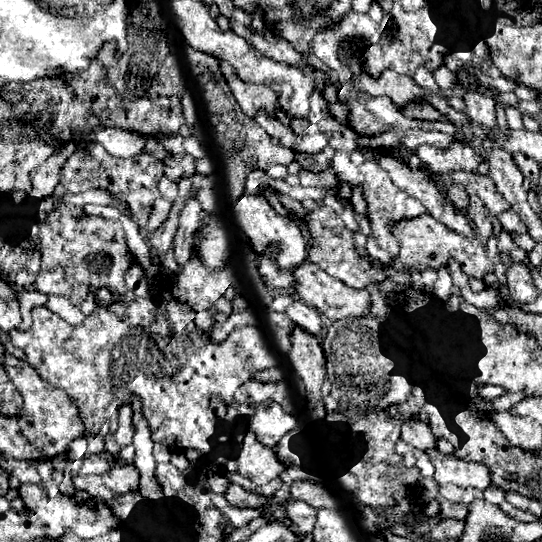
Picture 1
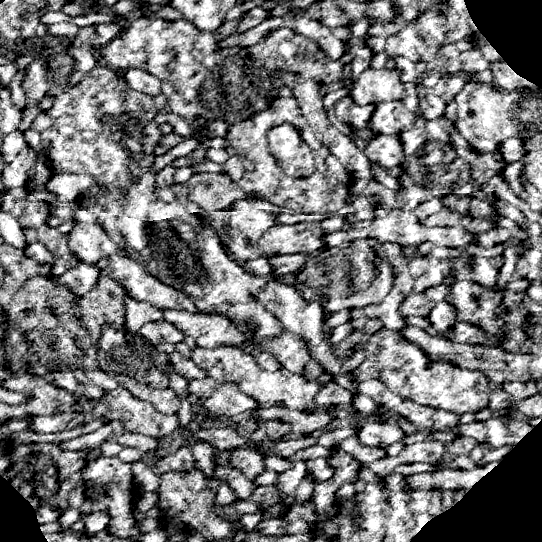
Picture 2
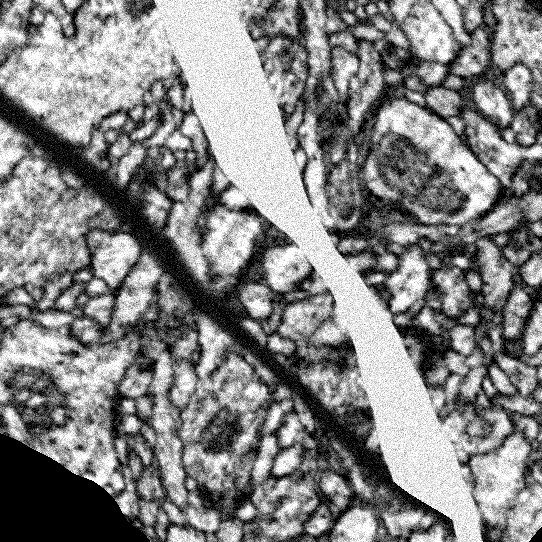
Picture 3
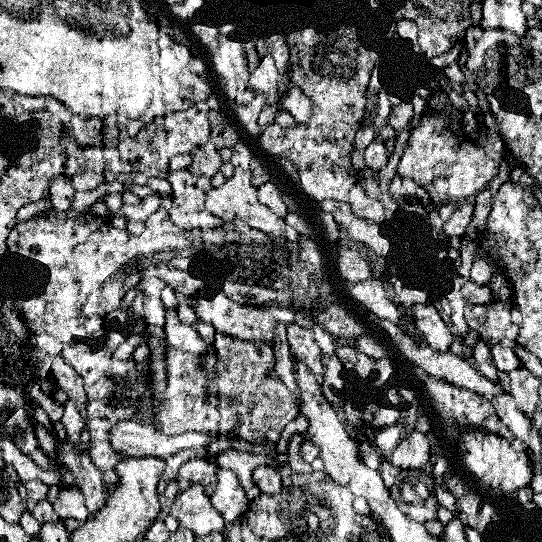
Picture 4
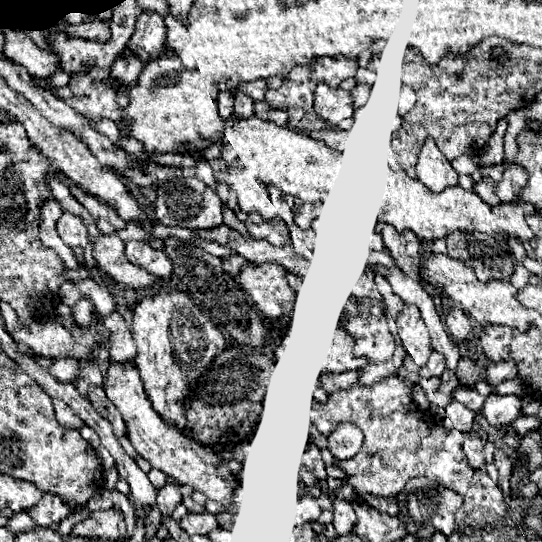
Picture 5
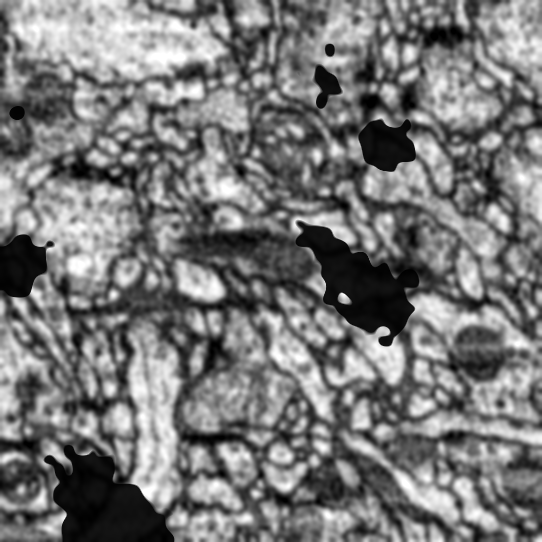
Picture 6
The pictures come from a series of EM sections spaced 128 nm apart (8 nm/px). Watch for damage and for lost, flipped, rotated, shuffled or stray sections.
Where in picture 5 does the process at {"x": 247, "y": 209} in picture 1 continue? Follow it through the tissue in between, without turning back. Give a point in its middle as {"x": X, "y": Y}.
{"x": 184, "y": 201}

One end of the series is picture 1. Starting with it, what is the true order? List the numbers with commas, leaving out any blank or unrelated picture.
1, 2, 4, 6, 3, 5

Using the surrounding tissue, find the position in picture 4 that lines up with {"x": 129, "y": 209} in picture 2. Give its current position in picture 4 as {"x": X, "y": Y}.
{"x": 171, "y": 230}

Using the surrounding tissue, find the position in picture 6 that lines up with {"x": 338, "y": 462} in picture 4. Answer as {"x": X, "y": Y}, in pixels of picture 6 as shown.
{"x": 349, "y": 432}

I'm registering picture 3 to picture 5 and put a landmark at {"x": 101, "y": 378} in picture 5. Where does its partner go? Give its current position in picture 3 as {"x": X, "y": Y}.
{"x": 471, "y": 92}

